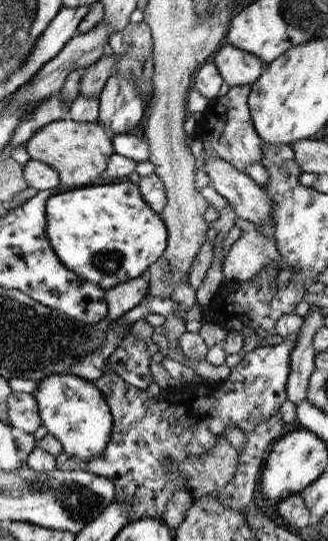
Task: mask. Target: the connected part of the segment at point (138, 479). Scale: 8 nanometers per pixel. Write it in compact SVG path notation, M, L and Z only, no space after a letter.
M299 335L293 340L283 340L272 346L259 345L242 353L241 361L230 368L226 379L161 390L153 398L147 398L145 389L137 389L118 376L102 374L92 384L103 393L113 418L109 443L99 457L85 459L85 463L61 451L55 457L55 466L59 470L83 470L111 480L113 502L127 500L131 504L127 521L144 517L163 519L167 497L174 489L184 486L183 477L177 469L183 458L209 451L215 444L215 438L224 437L228 424L246 434L265 416L279 411L286 400L285 381L297 339Z

